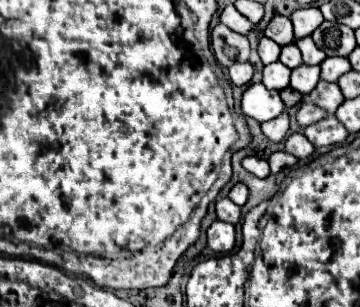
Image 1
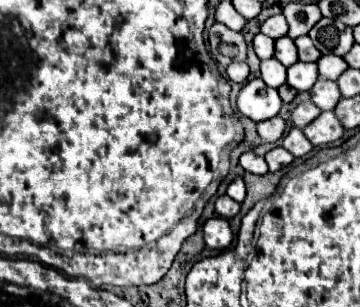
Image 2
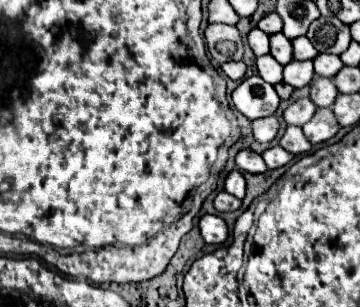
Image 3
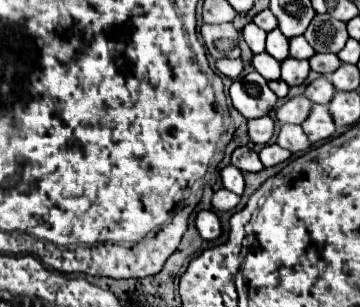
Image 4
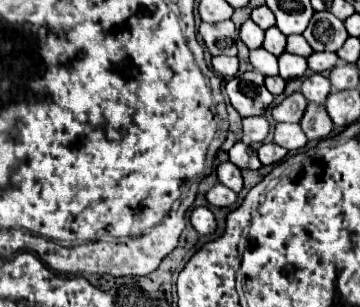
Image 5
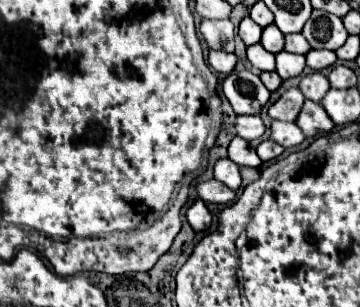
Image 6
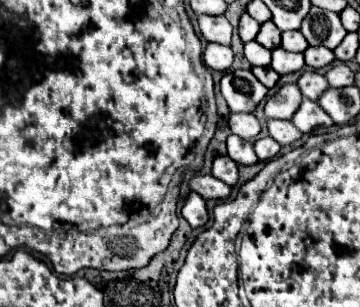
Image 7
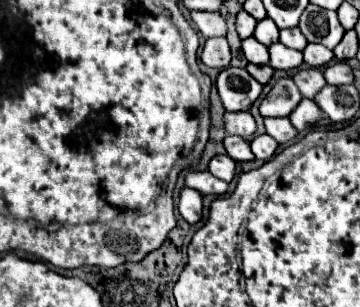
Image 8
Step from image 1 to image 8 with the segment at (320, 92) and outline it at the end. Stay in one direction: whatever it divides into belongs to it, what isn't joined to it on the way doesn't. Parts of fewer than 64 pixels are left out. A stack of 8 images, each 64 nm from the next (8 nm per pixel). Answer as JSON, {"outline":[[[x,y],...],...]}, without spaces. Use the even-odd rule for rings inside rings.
{"outline":[[[302,68],[292,80],[296,82],[304,98],[314,98],[326,86],[322,70],[318,68]]]}

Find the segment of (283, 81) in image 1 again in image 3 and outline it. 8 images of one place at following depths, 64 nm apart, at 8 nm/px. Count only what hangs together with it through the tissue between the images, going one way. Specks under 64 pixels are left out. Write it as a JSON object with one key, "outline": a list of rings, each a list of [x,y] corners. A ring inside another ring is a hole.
{"outline":[[[270,54],[268,56],[260,56],[256,60],[256,66],[258,66],[258,74],[268,82],[268,84],[280,84],[282,82],[282,70],[284,66],[280,62],[276,62]]]}

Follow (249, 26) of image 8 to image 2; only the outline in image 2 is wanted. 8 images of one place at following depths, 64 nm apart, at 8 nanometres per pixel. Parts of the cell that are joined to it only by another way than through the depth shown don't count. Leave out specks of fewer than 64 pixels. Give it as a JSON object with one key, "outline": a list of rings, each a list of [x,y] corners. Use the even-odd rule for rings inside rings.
{"outline":[[[256,34],[254,36],[254,50],[260,60],[268,60],[274,56],[274,40],[264,34]]]}

